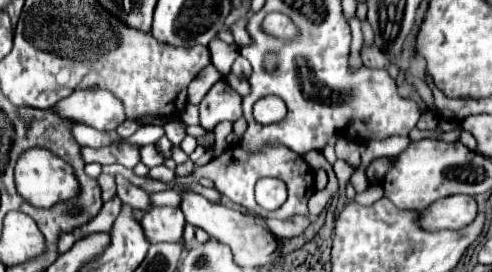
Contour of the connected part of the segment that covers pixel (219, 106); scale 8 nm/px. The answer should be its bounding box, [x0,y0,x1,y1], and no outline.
[199,80,241,130]

